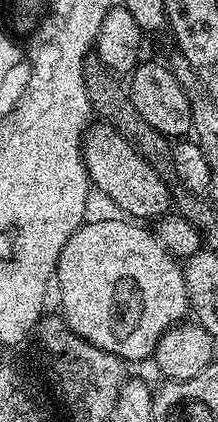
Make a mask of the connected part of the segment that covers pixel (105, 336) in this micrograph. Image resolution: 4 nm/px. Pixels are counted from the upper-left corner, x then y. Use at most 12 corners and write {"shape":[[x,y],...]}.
{"shape":[[126,218],[84,222],[61,317],[128,364],[189,311],[180,260]]}

